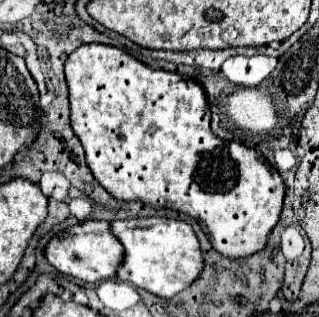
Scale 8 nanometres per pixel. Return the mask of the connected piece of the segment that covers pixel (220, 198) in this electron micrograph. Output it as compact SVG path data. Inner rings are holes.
M83 44L79 46L65 62L65 78L67 78L67 86L69 86L69 102L71 102L71 128L77 134L77 138L83 144L85 150L85 162L93 174L93 178L117 200L141 200L153 208L173 208L179 212L189 214L191 218L197 218L201 222L201 226L205 228L205 232L209 234L209 240L213 244L213 248L229 258L243 258L243 256L253 256L255 252L263 250L267 244L267 238L271 234L271 230L275 228L275 224L279 222L281 216L281 206L283 206L283 196L285 196L285 184L283 178L279 176L279 172L265 160L263 154L259 154L259 150L251 148L251 154L255 154L255 158L251 158L251 154L241 154L241 144L237 142L225 142L221 138L217 138L211 128L209 128L209 104L207 104L207 96L203 92L203 88L191 80L189 76L177 74L177 72L165 72L165 70L153 70L149 66L145 66L143 62L135 60L133 56L129 56L127 52L115 48L115 46L107 46L107 44Z

